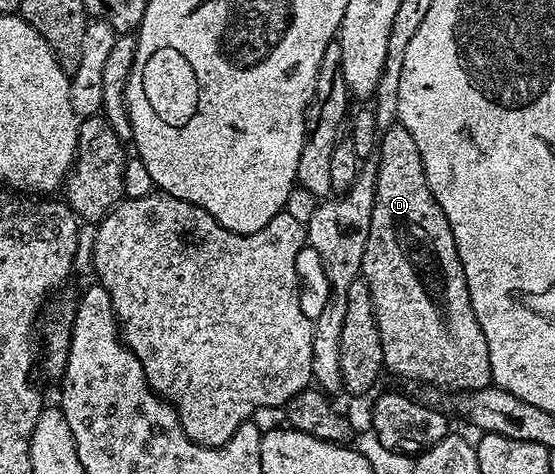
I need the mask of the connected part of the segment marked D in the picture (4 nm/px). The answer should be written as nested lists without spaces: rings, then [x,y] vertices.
[[[395,123],[381,132],[378,149],[380,160],[378,162],[378,182],[376,183],[376,203],[372,207],[372,227],[368,231],[368,243],[364,247],[360,277],[366,281],[371,289],[375,321],[379,325],[380,341],[383,343],[384,366],[406,381],[423,381],[426,385],[435,385],[436,388],[442,389],[441,391],[485,389],[491,384],[488,343],[484,343],[484,331],[480,331],[480,323],[476,323],[476,311],[472,311],[472,299],[468,295],[468,283],[464,279],[464,267],[460,263],[460,255],[456,251],[456,239],[448,227],[448,219],[444,215],[440,203],[436,203],[436,199],[428,187],[422,156],[420,150],[416,148],[416,139],[412,139],[410,132],[401,123]]]

